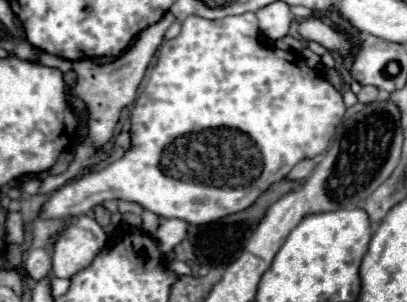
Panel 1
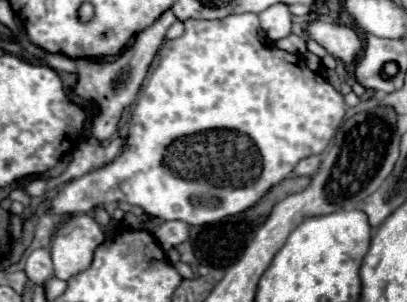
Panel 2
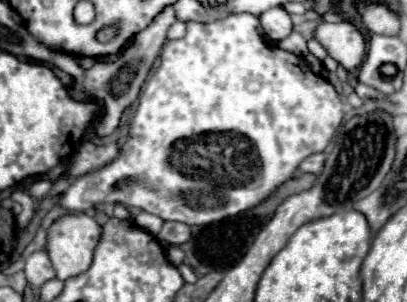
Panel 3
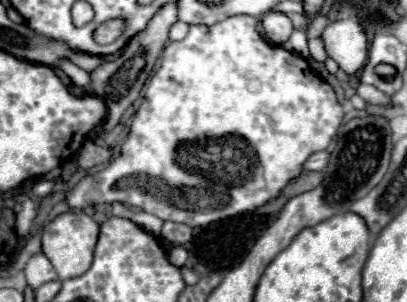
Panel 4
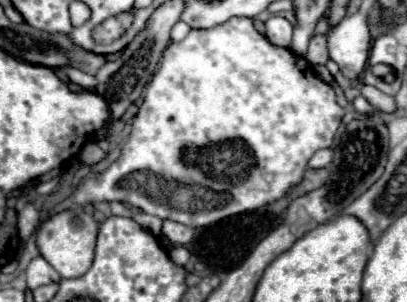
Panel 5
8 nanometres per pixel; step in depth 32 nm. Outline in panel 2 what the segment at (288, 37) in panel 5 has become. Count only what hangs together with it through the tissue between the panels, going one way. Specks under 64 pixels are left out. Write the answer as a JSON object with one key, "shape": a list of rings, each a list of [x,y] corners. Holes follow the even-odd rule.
{"shape":[[[274,4],[272,8],[266,8],[258,14],[260,28],[270,40],[280,40],[290,34],[292,28],[292,14],[286,4]]]}

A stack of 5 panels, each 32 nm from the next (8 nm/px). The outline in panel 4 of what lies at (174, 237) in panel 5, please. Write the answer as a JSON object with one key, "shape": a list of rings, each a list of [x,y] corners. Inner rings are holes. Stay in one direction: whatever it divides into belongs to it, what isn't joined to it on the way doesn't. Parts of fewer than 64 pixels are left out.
{"shape":[[[164,222],[164,228],[162,228],[162,234],[160,234],[164,240],[168,240],[170,244],[186,244],[192,240],[192,228],[186,226],[186,224],[178,224],[178,222]]]}

